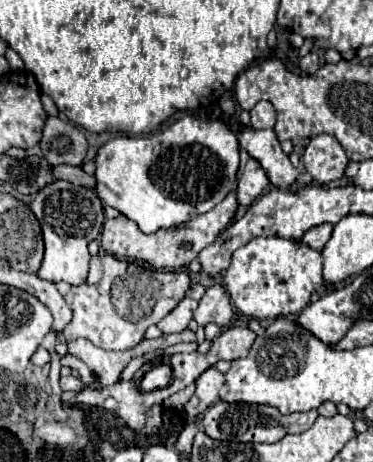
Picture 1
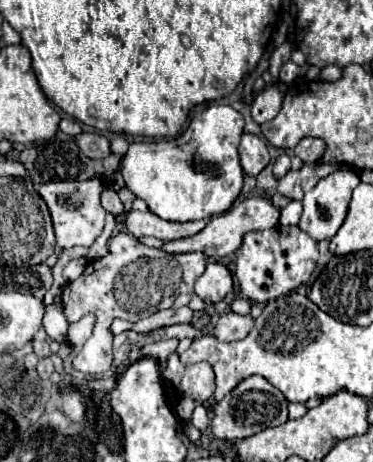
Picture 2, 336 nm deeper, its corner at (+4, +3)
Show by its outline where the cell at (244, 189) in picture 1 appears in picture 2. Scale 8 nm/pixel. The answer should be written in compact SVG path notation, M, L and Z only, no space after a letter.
M254 133L242 135L238 153L240 153L240 163L242 163L242 169L246 175L258 175L270 161L266 143Z

